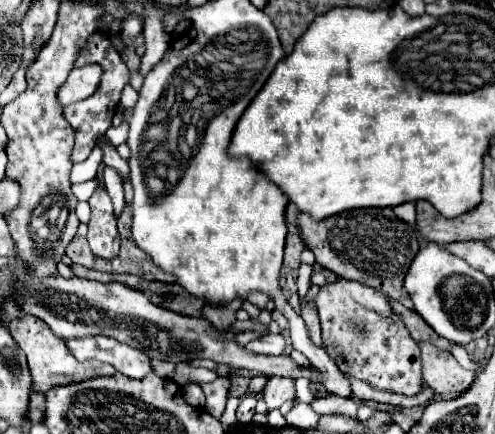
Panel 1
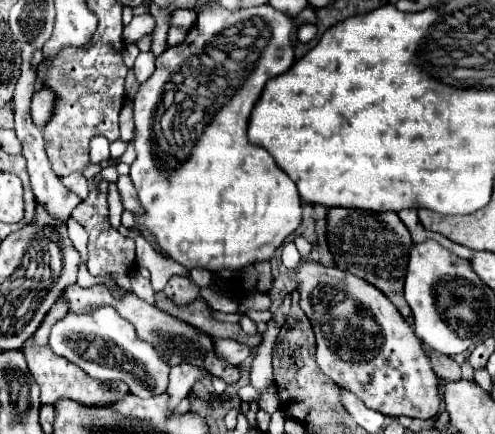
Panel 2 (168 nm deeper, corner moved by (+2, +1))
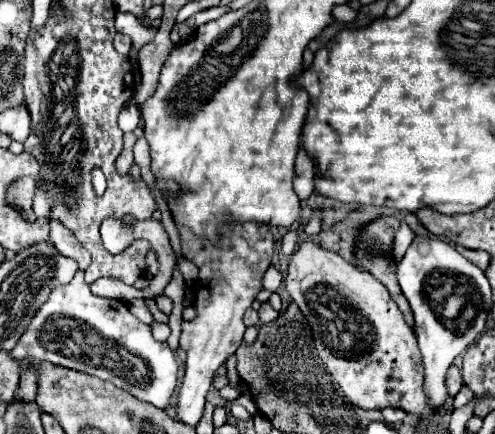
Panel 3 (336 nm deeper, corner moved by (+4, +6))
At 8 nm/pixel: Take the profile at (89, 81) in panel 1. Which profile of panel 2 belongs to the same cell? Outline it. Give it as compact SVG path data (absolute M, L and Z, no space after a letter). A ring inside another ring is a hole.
M42 89L36 91L32 95L32 103L30 103L30 115L36 127L44 127L46 121L50 119L50 113L54 109L54 93L50 93L50 89Z

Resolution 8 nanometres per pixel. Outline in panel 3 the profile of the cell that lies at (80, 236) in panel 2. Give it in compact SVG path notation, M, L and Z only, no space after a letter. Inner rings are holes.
M80 270L68 286L52 290L16 348L10 350L10 356L14 360L24 360L28 356L34 362L48 360L64 368L98 376L158 408L170 406L176 388L178 364L170 346L154 340L150 326L134 318L122 300L94 296ZM62 316L70 320L58 320Z

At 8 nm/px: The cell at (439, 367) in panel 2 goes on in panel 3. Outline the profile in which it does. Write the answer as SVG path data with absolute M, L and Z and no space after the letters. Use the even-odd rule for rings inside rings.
M452 364L452 368L448 370L448 392L450 396L456 396L456 392L462 388L462 376L460 370Z

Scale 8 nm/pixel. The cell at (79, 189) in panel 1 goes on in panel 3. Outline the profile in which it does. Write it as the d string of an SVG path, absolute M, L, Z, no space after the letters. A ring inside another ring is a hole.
M52 220L50 222L50 236L52 236L52 244L54 248L64 254L64 256L70 256L78 262L80 270L88 268L90 264L90 256L88 256L88 250L78 244L76 236L72 236L72 232L68 232L68 228L64 228L64 224L60 224L58 220Z

